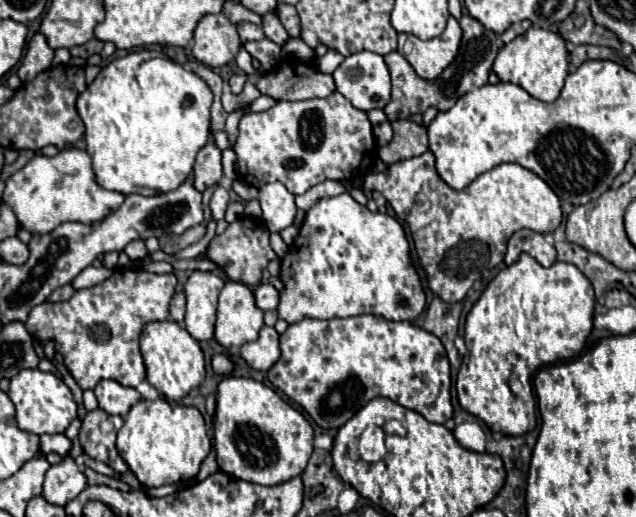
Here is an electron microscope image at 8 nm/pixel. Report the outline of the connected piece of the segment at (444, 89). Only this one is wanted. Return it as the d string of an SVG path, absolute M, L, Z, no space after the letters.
M462 16L460 18L460 28L462 28L460 50L458 50L454 62L448 66L448 70L444 70L434 82L428 82L428 80L420 78L414 72L414 68L410 66L410 62L400 52L390 52L390 54L384 56L384 62L386 62L390 78L392 78L390 104L384 106L384 114L386 114L386 118L390 122L402 120L402 118L410 118L414 114L422 114L430 106L434 106L438 112L446 112L446 110L450 110L456 104L456 100L460 96L464 96L466 92L470 92L474 88L480 88L480 86L484 86L488 82L488 74L490 74L492 62L494 62L494 58L498 54L496 34L490 32L488 28L484 28L472 16Z

